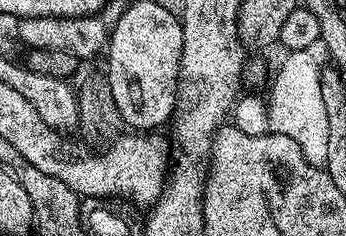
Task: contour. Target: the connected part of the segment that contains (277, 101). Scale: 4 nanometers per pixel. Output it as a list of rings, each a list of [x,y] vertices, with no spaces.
[[[312,51],[291,52],[284,58],[277,77],[273,80],[273,89],[267,95],[267,109],[270,129],[298,144],[299,150],[317,168],[324,168],[327,162],[327,106],[323,106],[321,89],[322,65],[317,64]]]

